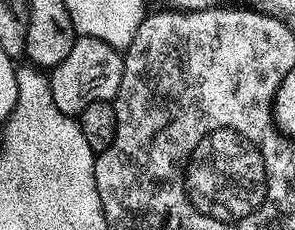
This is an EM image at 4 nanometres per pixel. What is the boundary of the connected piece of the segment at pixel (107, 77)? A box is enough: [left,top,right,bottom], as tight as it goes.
[48,37,124,116]

